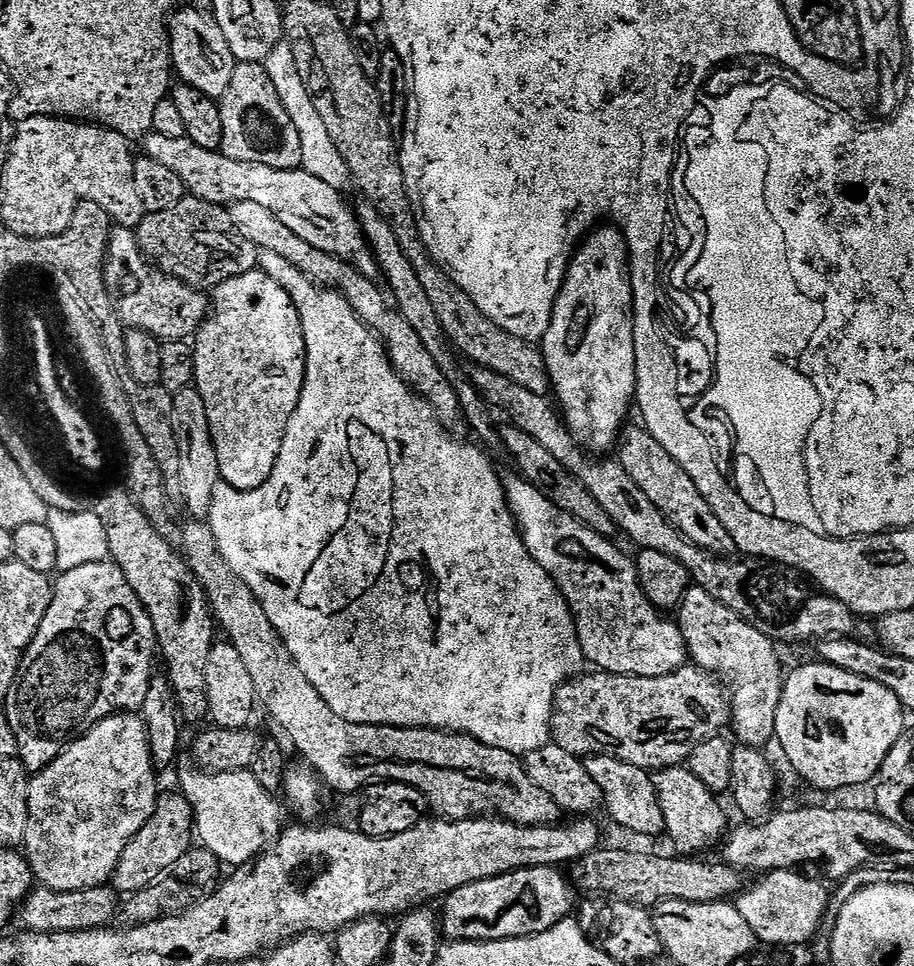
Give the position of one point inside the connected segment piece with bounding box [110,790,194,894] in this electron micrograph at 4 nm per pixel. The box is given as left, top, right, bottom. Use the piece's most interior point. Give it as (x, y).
(169, 832)

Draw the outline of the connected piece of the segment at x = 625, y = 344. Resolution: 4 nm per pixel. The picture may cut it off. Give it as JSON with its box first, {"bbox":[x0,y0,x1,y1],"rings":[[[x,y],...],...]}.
{"bbox":[542,226,636,454],"rings":[[[597,226],[584,237],[582,243],[572,253],[571,260],[568,261],[568,272],[564,275],[564,285],[556,299],[556,305],[550,318],[550,330],[546,330],[542,341],[542,351],[544,361],[548,367],[548,373],[552,379],[552,392],[558,401],[559,411],[562,413],[564,423],[572,431],[572,438],[577,444],[583,446],[589,453],[604,454],[607,448],[617,447],[620,434],[626,427],[624,419],[628,416],[628,411],[633,411],[636,398],[636,359],[634,358],[634,326],[636,325],[636,306],[632,298],[632,270],[628,258],[628,243],[625,242],[620,229],[615,226]]]}

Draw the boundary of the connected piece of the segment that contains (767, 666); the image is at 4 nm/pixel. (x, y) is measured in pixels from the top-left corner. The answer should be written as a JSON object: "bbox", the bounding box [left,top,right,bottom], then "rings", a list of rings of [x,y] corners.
{"bbox":[678,586,786,749],"rings":[[[695,586],[688,589],[679,606],[678,623],[684,635],[684,641],[688,644],[691,663],[736,687],[736,693],[733,691],[730,696],[730,728],[736,731],[738,738],[736,740],[741,745],[752,748],[763,749],[764,744],[771,745],[776,735],[778,702],[782,698],[786,676],[785,669],[780,669],[780,656],[776,653],[777,645],[766,634],[762,634],[762,630],[758,630],[754,624],[738,618],[738,614],[734,614],[730,606],[722,606],[718,598],[712,598],[706,590]]]}

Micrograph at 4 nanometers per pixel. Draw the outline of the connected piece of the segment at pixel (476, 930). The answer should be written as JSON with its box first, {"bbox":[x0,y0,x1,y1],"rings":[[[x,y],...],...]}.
{"bbox":[442,867,574,941],"rings":[[[559,867],[519,868],[482,882],[470,882],[443,897],[442,932],[449,941],[509,940],[542,934],[574,912],[574,885]]]}

